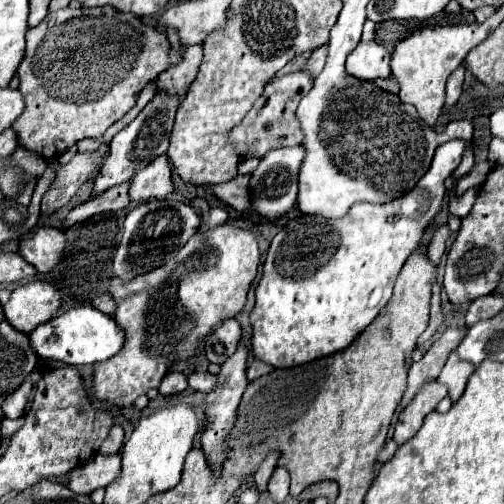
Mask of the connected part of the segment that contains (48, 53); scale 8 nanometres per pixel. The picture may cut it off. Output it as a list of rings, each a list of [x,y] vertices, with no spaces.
[[[67,6],[47,14],[39,26],[27,32],[27,50],[17,70],[21,78],[19,90],[27,104],[25,114],[13,124],[13,130],[19,136],[19,148],[25,148],[39,158],[53,160],[83,138],[101,138],[111,124],[135,106],[139,92],[161,72],[179,64],[181,58],[183,52],[171,48],[163,30],[143,24],[143,20],[131,12],[89,8],[87,14],[87,8],[83,6]]]

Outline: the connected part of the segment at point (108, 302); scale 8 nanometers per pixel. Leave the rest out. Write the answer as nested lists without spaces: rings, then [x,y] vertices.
[[[105,293],[95,298],[92,302],[92,306],[105,314],[112,315],[115,312],[116,305],[109,295],[109,293]]]

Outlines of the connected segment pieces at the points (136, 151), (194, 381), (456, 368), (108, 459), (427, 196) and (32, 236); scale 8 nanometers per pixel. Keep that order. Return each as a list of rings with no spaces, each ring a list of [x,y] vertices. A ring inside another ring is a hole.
[[[157,94],[145,108],[143,112],[129,124],[125,126],[113,140],[111,140],[111,150],[109,156],[105,156],[105,162],[101,166],[101,170],[95,176],[93,182],[93,196],[99,196],[101,192],[105,192],[107,188],[121,184],[125,180],[131,180],[133,174],[137,170],[143,170],[153,158],[161,156],[167,152],[167,142],[169,142],[169,134],[171,134],[171,126],[175,120],[175,112],[177,112],[177,98],[165,98],[165,94]]]
[[[193,372],[187,380],[189,380],[189,388],[199,390],[199,392],[205,392],[205,394],[209,390],[213,390],[213,386],[217,382],[217,378],[213,374],[209,374],[209,372]]]
[[[451,352],[447,364],[443,366],[441,374],[439,374],[439,382],[447,384],[449,388],[449,396],[453,402],[457,402],[457,398],[461,398],[465,386],[467,386],[467,380],[469,376],[475,372],[475,364],[471,362],[465,362],[465,360],[459,360],[459,356],[455,352]]]
[[[93,456],[69,472],[69,490],[75,494],[91,494],[95,488],[105,488],[121,470],[121,456]]]
[[[453,138],[445,144],[441,144],[433,156],[431,166],[426,172],[425,176],[417,182],[417,186],[405,194],[403,198],[397,198],[393,202],[387,202],[387,204],[355,204],[343,218],[339,220],[325,220],[321,216],[299,216],[295,218],[293,222],[289,222],[285,228],[281,228],[275,238],[271,240],[271,246],[269,246],[269,252],[267,252],[267,258],[265,258],[265,264],[263,264],[263,276],[259,280],[259,286],[257,286],[257,302],[255,302],[255,308],[251,310],[249,314],[249,322],[251,322],[251,352],[257,360],[261,362],[267,362],[275,368],[293,368],[293,366],[301,366],[301,364],[307,364],[307,362],[313,362],[321,356],[331,356],[335,352],[341,352],[345,350],[347,346],[351,346],[355,342],[355,338],[379,316],[379,312],[387,306],[387,302],[391,300],[391,294],[393,294],[393,286],[395,286],[395,278],[399,274],[399,270],[403,268],[405,260],[421,246],[421,240],[423,240],[423,232],[425,228],[433,222],[433,218],[437,216],[437,212],[441,210],[443,206],[443,198],[445,198],[445,180],[453,174],[453,170],[461,164],[463,160],[463,154],[467,150],[469,142],[467,140],[461,140],[461,138]]]
[[[49,226],[33,228],[27,236],[23,236],[23,244],[19,254],[33,264],[39,272],[51,272],[63,258],[65,250],[65,232]]]

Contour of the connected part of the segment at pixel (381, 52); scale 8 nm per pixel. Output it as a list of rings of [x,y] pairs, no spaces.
[[[359,42],[357,48],[347,56],[347,74],[359,80],[375,80],[391,76],[391,52],[379,42]]]

